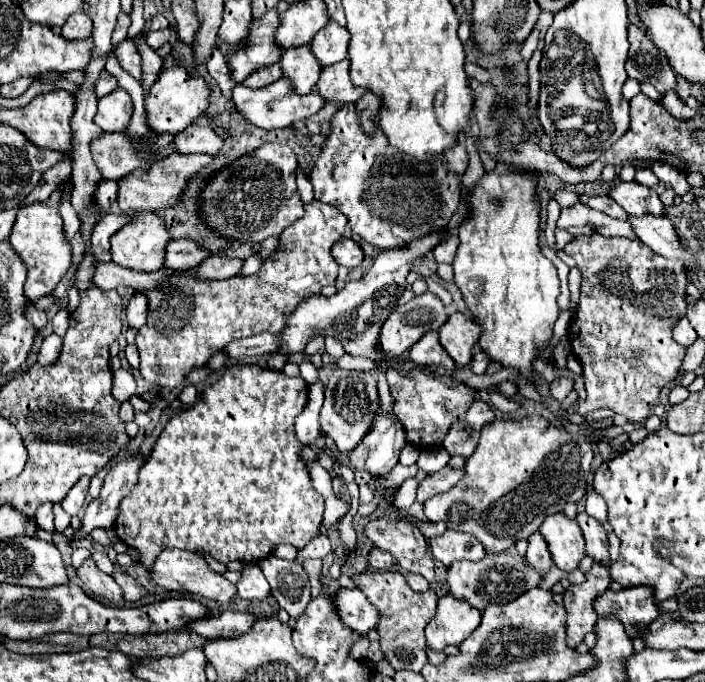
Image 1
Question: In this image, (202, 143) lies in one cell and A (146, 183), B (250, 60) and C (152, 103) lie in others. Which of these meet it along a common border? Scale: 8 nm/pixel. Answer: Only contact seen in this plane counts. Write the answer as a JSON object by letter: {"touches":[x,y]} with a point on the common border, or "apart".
{"A":{"touches":[197,152]},"B":"apart","C":{"touches":[183,129]}}

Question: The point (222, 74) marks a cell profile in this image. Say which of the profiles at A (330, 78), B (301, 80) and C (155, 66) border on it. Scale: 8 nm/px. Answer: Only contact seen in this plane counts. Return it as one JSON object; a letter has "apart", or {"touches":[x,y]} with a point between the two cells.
{"A":"apart","B":"apart","C":"apart"}

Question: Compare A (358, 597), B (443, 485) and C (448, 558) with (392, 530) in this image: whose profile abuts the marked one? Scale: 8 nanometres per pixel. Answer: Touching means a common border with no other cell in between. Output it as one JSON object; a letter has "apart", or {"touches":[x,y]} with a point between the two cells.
{"A":"apart","B":"apart","C":{"touches":[430,551]}}

